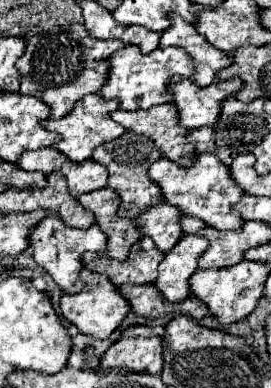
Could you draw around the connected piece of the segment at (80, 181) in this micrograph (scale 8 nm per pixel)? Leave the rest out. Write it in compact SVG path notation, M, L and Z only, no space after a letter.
M84 160L80 164L68 162L62 168L62 174L68 182L72 196L80 196L80 194L108 186L108 170L94 160Z

